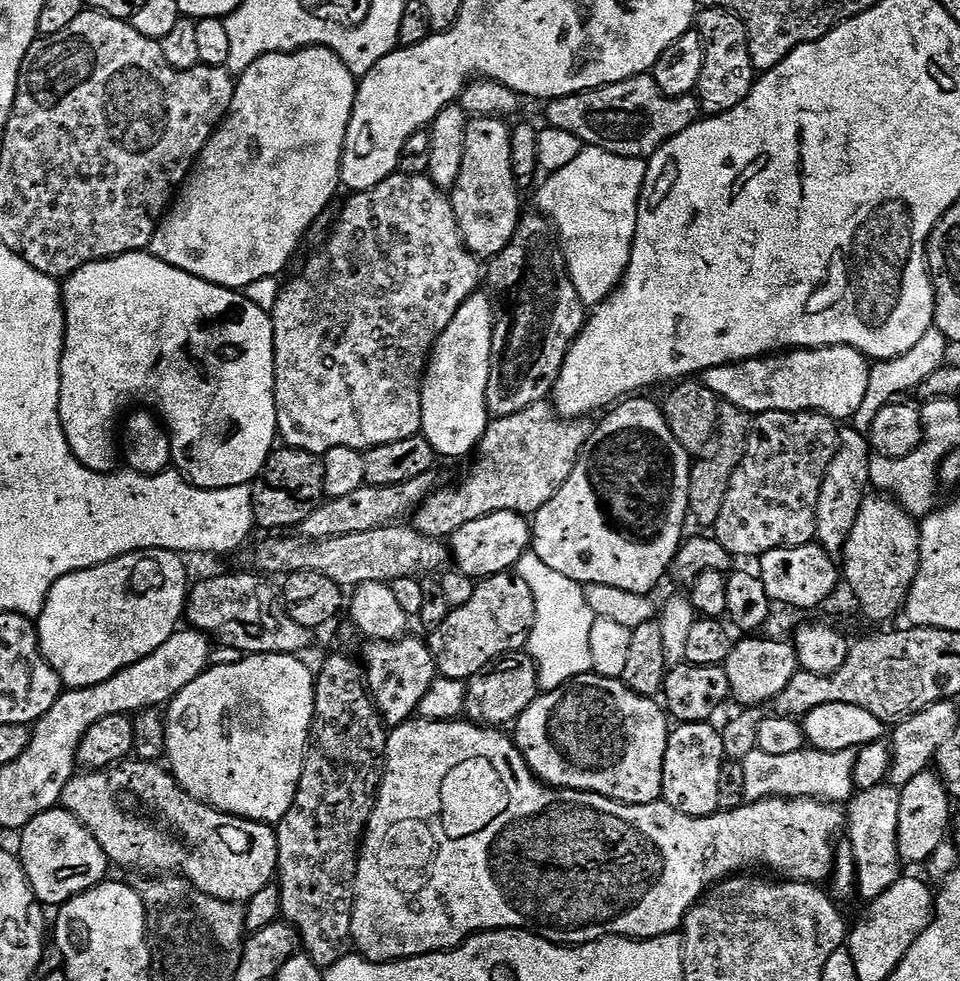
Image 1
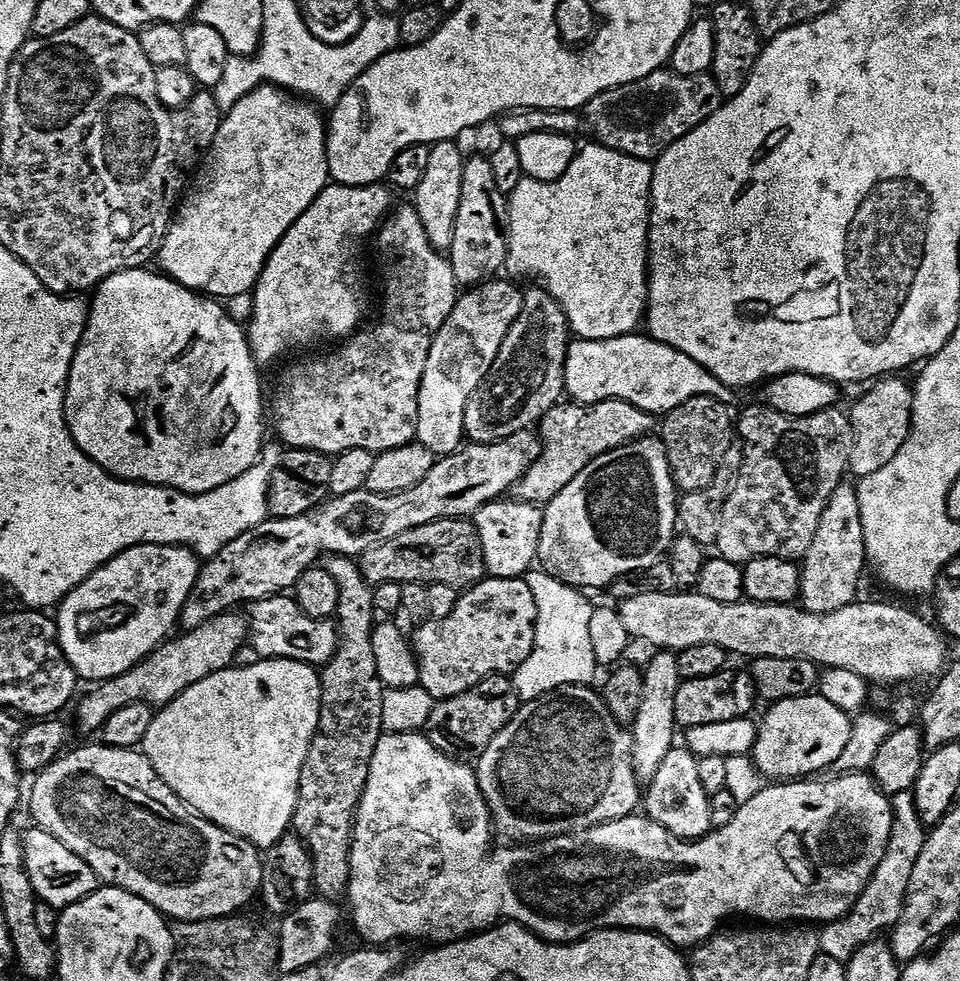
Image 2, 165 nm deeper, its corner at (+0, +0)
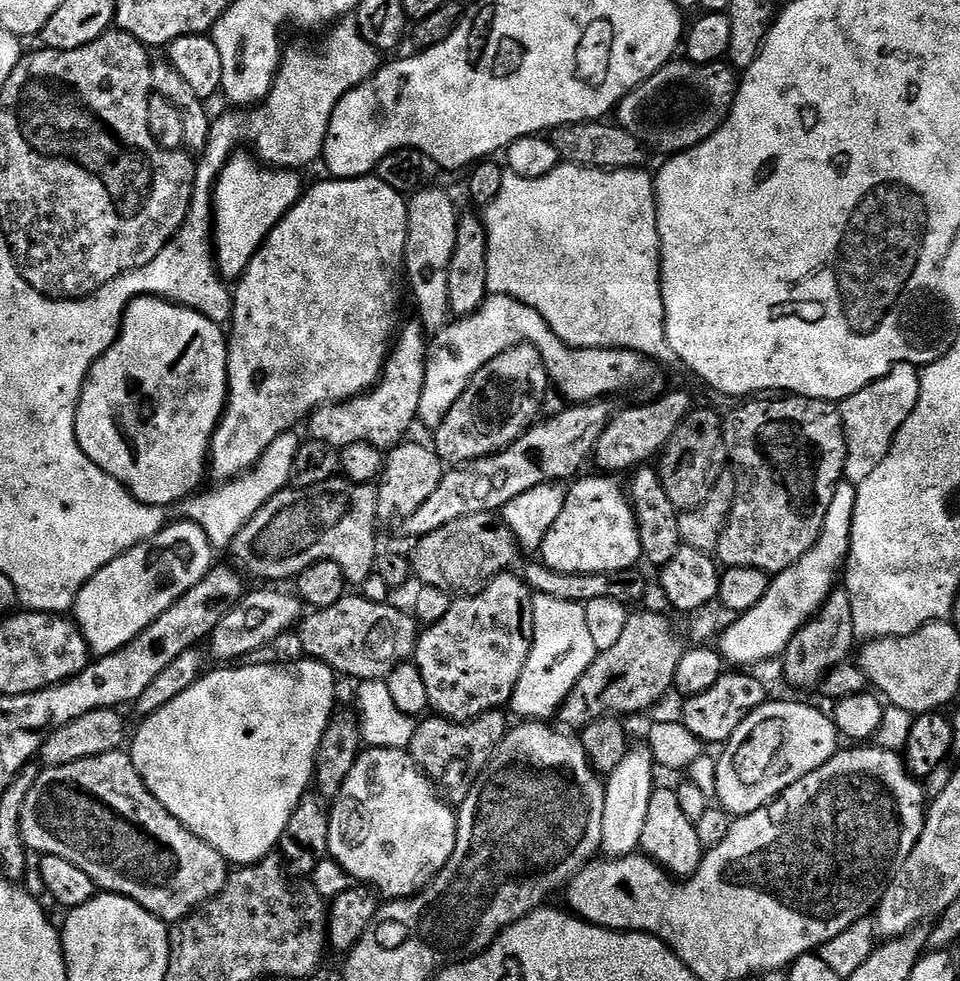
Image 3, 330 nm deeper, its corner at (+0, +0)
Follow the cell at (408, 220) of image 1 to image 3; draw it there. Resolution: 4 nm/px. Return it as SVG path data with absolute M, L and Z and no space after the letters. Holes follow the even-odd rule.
M419 323L403 325L394 347L389 351L388 358L384 362L384 370L380 374L379 380L366 392L353 396L350 400L341 400L339 404L327 404L324 408L317 408L310 417L312 424L313 441L327 446L332 450L339 450L350 446L354 442L366 442L375 448L387 450L403 441L404 436L415 425L418 420L418 402L422 402L422 386L424 385L424 375L426 374L426 362L428 361L428 350L430 347L429 337L425 329Z

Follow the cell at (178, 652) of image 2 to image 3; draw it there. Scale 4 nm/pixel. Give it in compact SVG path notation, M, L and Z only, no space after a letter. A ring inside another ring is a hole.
M249 591L247 595L245 595L244 599L240 601L240 604L238 606L234 606L234 610L230 610L230 614L226 614L226 618L222 618L222 622L218 622L218 626L216 629L212 631L212 635L208 637L206 641L206 648L207 651L210 653L212 651L212 656L216 660L216 662L240 662L243 661L243 658L246 654L250 654L254 650L262 650L263 648L275 645L277 642L275 641L276 639L279 638L280 635L283 634L283 632L288 632L297 627L299 625L301 619L302 619L302 611L300 612L300 608L302 609L302 604L299 599L291 591L288 592L252 592Z

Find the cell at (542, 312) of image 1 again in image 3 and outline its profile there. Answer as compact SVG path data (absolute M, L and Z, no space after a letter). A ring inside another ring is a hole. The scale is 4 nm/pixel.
M519 344L498 354L472 376L462 398L454 402L446 418L434 429L434 447L440 459L445 465L459 466L502 451L541 415L540 403L548 388L550 392L548 368L534 345Z

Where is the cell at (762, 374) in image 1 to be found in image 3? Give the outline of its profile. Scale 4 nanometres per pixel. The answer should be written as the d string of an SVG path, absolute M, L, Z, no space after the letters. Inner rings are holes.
M492 294L476 312L453 319L431 337L422 402L418 402L419 423L424 423L428 430L436 429L454 402L462 398L472 376L478 374L486 362L519 344L532 344L539 350L555 391L557 388L572 404L590 404L593 400L612 398L615 392L624 392L627 388L644 388L660 376L657 361L640 352L625 348L572 348L550 330L538 310L509 296Z

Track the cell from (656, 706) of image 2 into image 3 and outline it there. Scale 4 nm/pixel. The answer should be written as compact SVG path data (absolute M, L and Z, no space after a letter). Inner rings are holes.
M647 746L629 747L626 758L618 762L616 769L607 773L604 793L606 810L602 810L603 855L608 858L633 855L640 847L642 826L646 826L646 814L650 811L650 798L657 787L657 765L652 759L652 752Z

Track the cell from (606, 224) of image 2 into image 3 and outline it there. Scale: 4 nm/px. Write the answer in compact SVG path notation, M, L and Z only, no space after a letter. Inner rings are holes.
M561 162L554 170L550 170L550 174L542 178L522 178L518 174L505 171L502 190L498 190L498 198L487 204L482 212L484 229L488 235L486 282L489 293L509 296L538 310L538 314L542 314L550 330L554 330L554 334L558 334L558 338L562 338L562 342L572 348L625 348L631 352L640 352L661 365L675 365L677 358L666 338L664 302L660 289L660 235L656 221L656 186L653 173L644 171L643 167L583 168L567 162Z

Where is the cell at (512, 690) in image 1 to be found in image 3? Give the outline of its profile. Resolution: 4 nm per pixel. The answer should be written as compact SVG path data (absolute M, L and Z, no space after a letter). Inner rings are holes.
M493 710L473 720L449 720L432 714L428 716L429 720L424 718L417 723L407 751L412 753L421 772L453 805L459 806L467 798L476 779L484 773L484 767L492 761L496 748L510 731L510 723L504 714Z

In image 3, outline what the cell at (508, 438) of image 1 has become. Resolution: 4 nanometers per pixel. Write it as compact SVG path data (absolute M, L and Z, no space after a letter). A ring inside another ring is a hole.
M668 392L657 398L653 404L640 404L637 408L628 408L625 412L617 411L612 421L602 430L602 438L598 438L594 453L594 464L604 474L617 474L626 468L635 469L644 466L652 459L659 457L670 442L674 430L682 426L694 407L694 401L684 392Z

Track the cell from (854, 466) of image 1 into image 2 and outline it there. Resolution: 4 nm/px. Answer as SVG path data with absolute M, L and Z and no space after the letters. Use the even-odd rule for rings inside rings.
M845 482L834 490L826 510L822 510L822 522L818 522L818 534L810 542L810 550L802 561L799 603L805 612L825 616L834 614L846 606L857 603L860 579L868 564L866 538L862 530L862 510L858 491Z

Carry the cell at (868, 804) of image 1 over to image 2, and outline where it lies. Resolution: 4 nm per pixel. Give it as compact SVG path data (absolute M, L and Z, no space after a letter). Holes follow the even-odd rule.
M915 791L893 796L891 801L892 829L882 862L878 862L866 890L856 899L855 906L842 919L825 924L819 929L821 953L845 965L854 958L858 950L883 937L899 924L906 902L906 890L910 886L910 874L914 874L914 862L918 862L918 854L922 854L926 825L922 818L918 818Z

